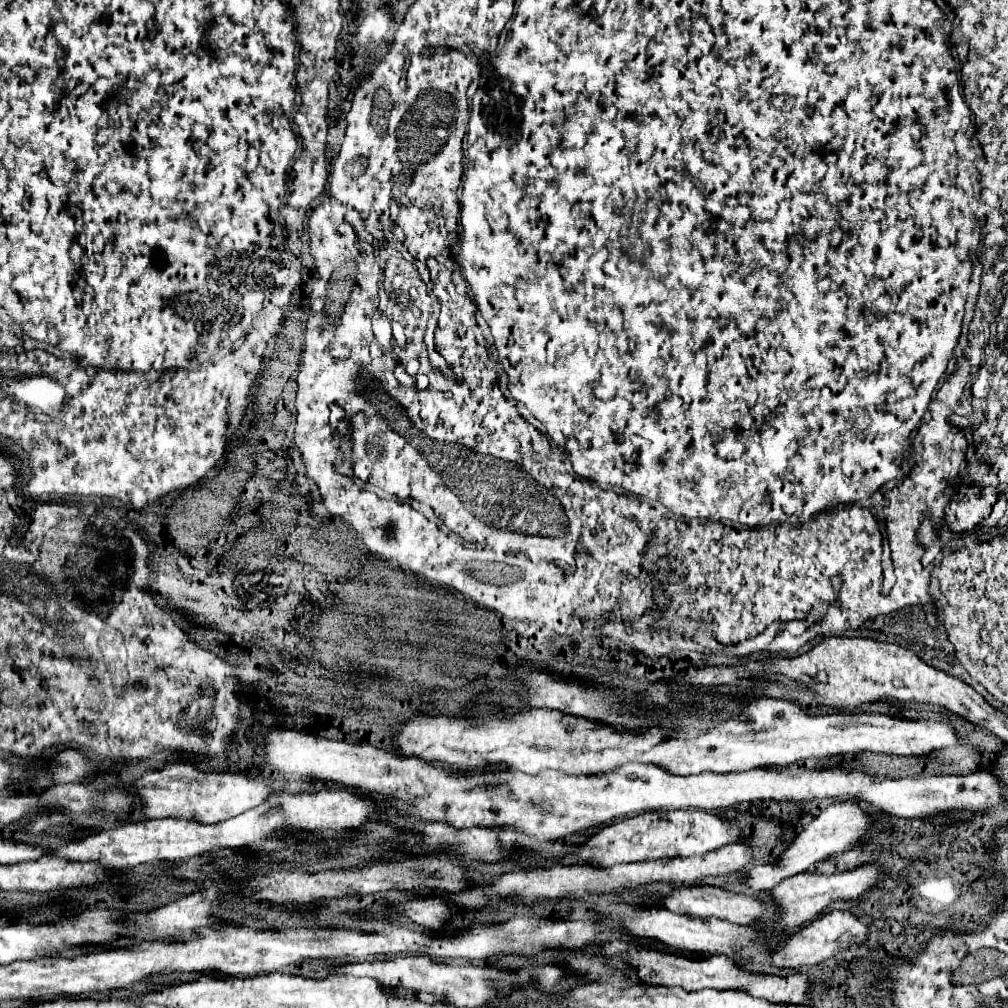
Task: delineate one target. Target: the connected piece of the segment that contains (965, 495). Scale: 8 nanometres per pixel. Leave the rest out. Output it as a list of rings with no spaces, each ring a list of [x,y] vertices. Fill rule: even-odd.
[[[983,488],[983,496],[977,490],[961,490],[959,496],[947,508],[947,524],[953,532],[971,532],[983,518],[989,516],[991,506],[997,502],[995,488]]]

